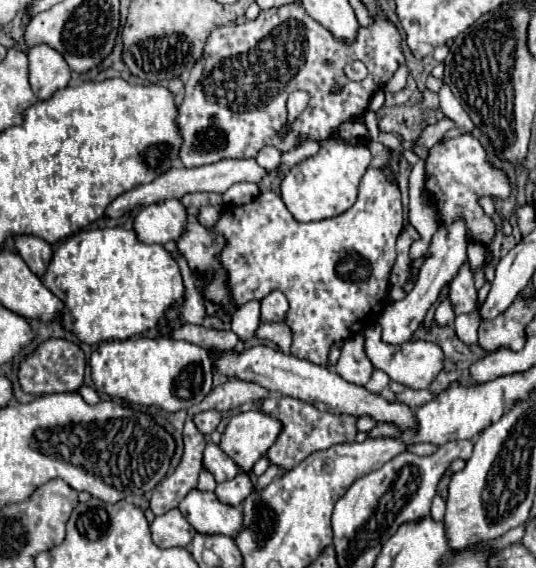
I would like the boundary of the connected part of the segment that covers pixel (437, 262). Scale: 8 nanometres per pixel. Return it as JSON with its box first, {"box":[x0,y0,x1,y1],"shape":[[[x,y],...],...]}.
{"box":[379,221,467,343],"shape":[[[455,221],[449,227],[439,227],[437,233],[431,239],[429,251],[425,255],[425,263],[421,265],[417,279],[413,283],[413,289],[407,293],[405,299],[401,301],[393,301],[379,317],[379,323],[383,327],[381,339],[383,343],[407,343],[413,337],[413,331],[421,325],[421,321],[425,319],[427,311],[431,309],[431,305],[437,301],[439,291],[443,289],[443,285],[451,283],[451,279],[455,279],[457,271],[461,269],[461,265],[467,261],[467,233],[465,233],[465,223],[463,221]]]}

